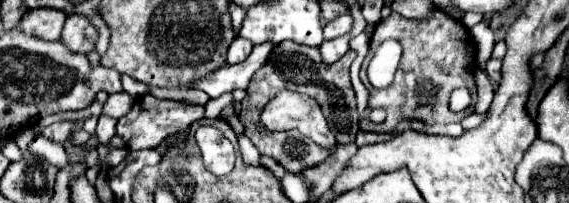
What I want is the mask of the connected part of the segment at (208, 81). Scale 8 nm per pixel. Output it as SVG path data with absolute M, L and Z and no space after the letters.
M271 42L253 46L253 52L249 54L249 58L245 62L239 62L233 66L225 64L217 72L211 72L209 76L201 78L195 84L195 88L207 92L209 98L219 98L223 92L233 92L237 88L245 90L249 86L249 80L253 78L253 74L259 68L263 68L263 64L269 60L273 48L275 48L275 44L271 44Z

